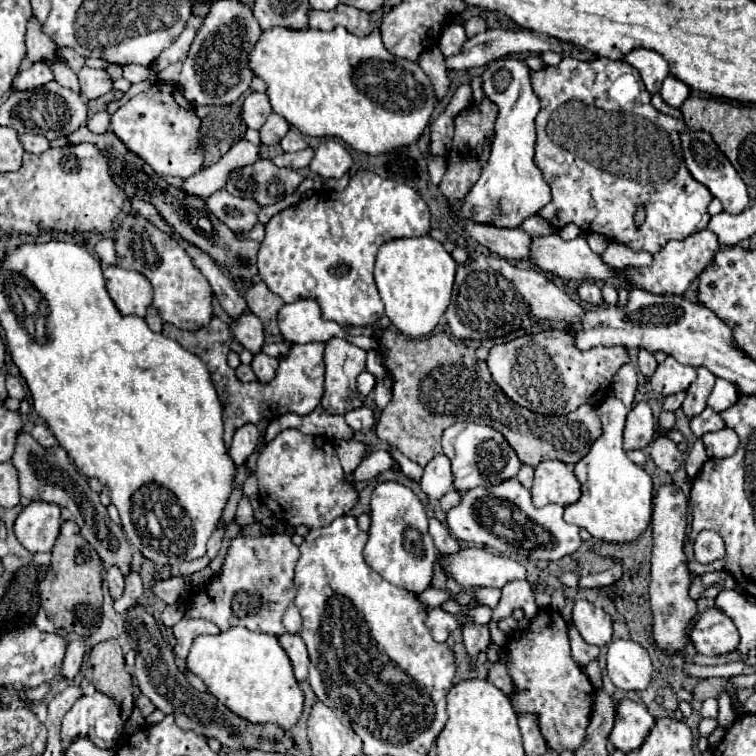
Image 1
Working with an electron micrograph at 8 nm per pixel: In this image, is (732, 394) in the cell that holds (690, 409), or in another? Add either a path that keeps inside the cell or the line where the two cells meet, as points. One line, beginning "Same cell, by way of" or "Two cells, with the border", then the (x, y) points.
Two cells, with the border (707, 406), (707, 398), (709, 397), (711, 390), (713, 389), (716, 378)

